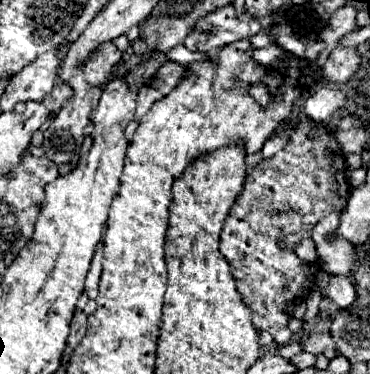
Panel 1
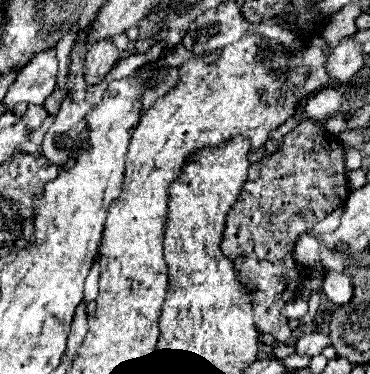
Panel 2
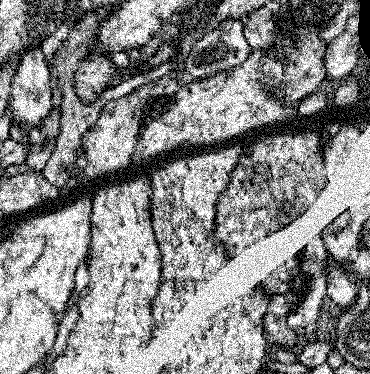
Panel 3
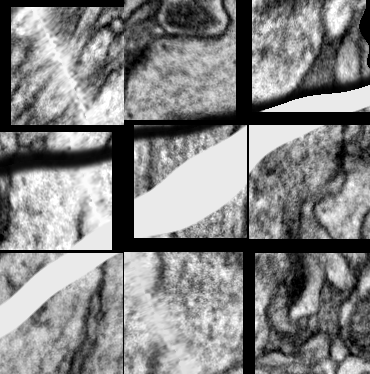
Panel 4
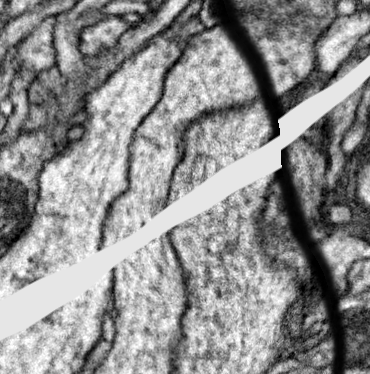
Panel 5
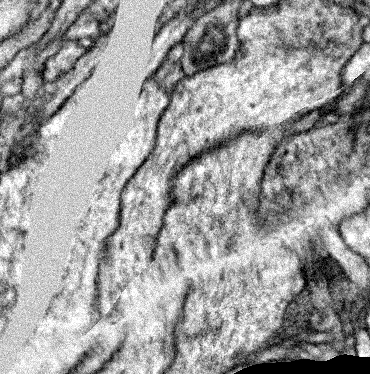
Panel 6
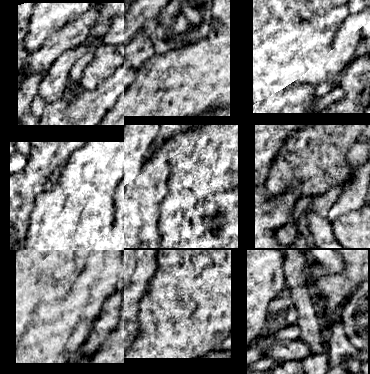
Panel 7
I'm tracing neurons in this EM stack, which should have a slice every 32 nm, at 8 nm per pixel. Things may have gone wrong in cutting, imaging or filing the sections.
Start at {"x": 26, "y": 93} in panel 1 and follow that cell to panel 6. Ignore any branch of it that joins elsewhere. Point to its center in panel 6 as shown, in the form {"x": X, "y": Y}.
{"x": 9, "y": 79}

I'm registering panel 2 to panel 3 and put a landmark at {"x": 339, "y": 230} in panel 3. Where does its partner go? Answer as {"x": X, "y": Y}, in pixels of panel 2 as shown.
{"x": 333, "y": 228}

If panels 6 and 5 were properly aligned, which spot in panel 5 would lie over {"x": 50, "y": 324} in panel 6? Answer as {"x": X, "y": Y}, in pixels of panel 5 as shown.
{"x": 74, "y": 314}

